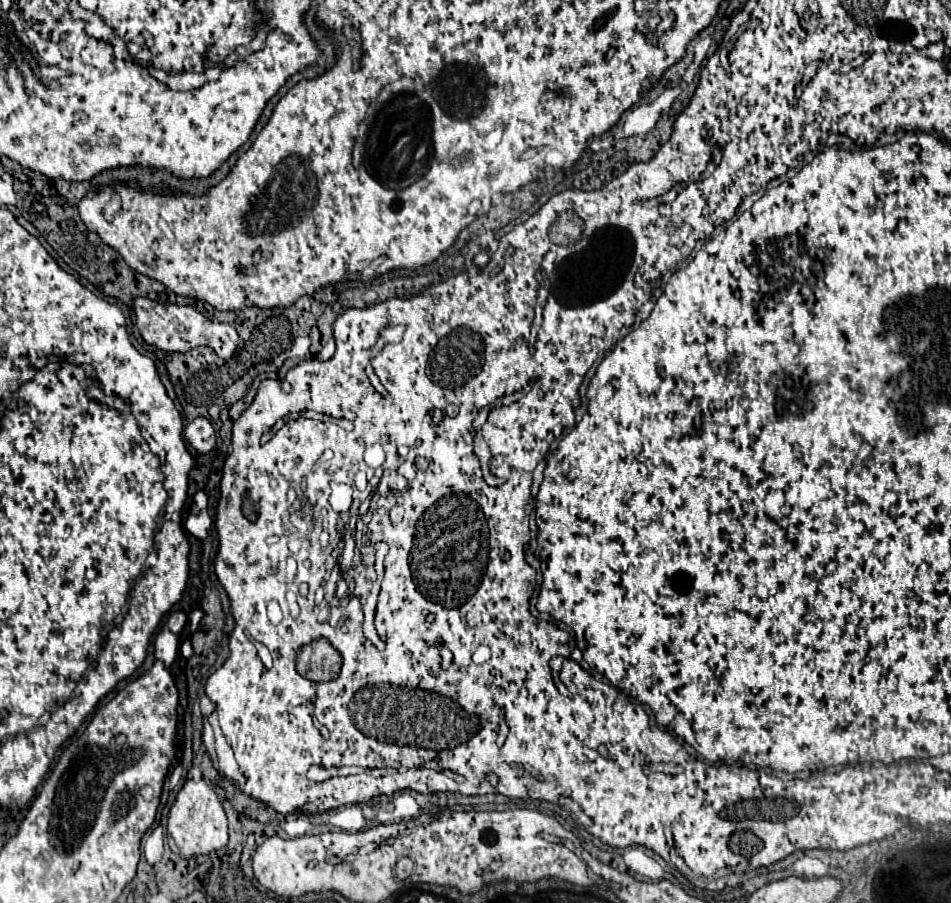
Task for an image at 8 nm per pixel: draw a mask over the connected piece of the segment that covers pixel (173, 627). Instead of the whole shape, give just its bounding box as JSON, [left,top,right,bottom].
[166,612,186,634]

